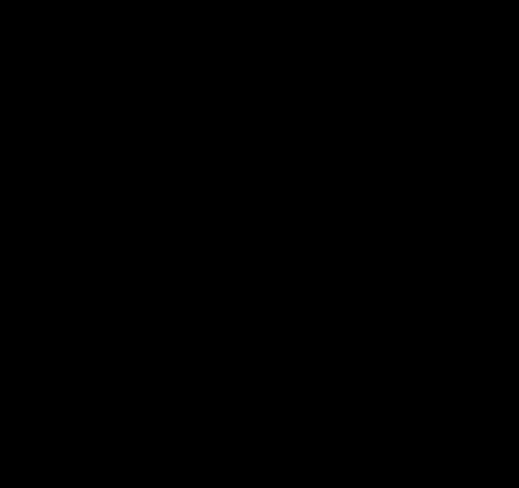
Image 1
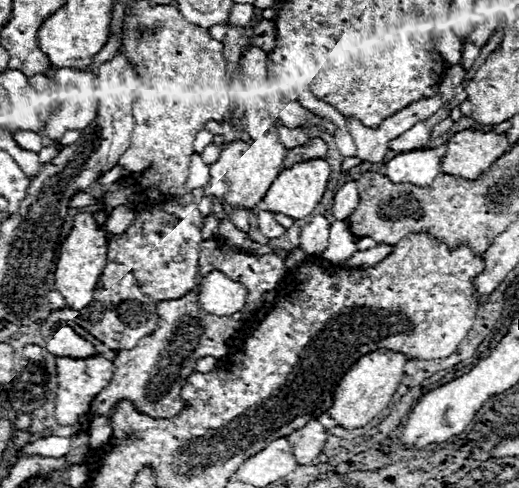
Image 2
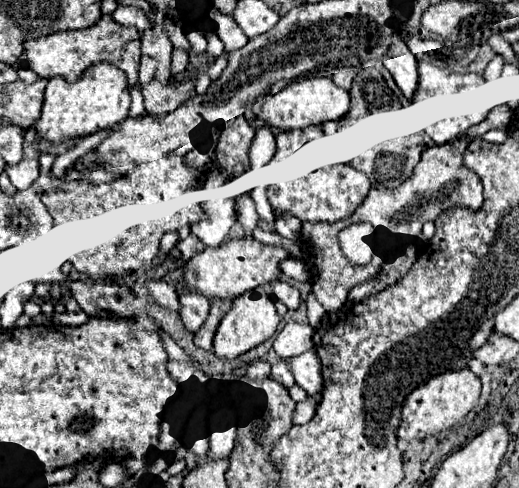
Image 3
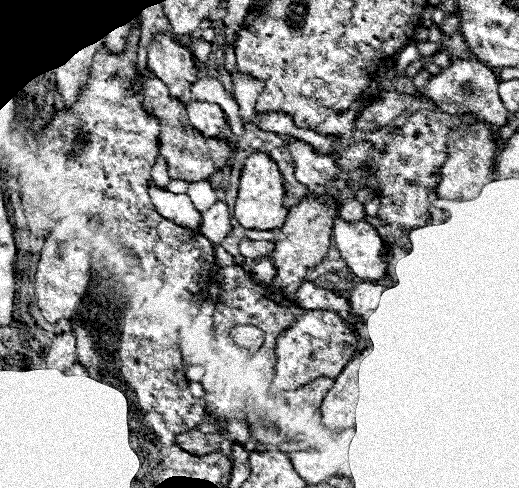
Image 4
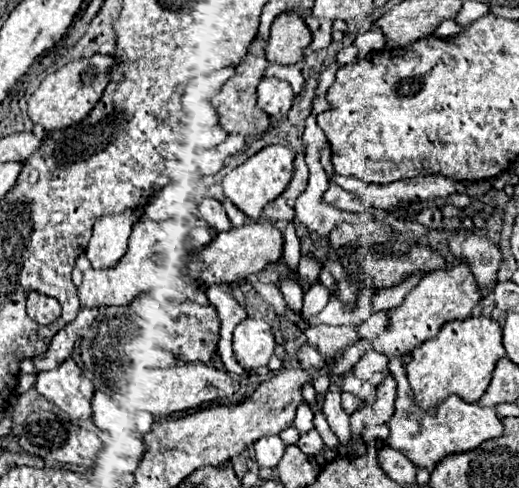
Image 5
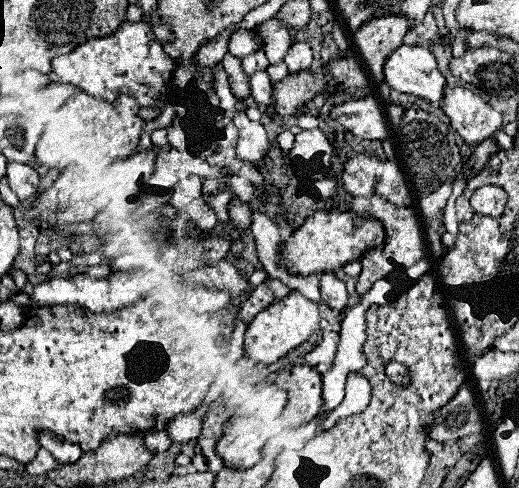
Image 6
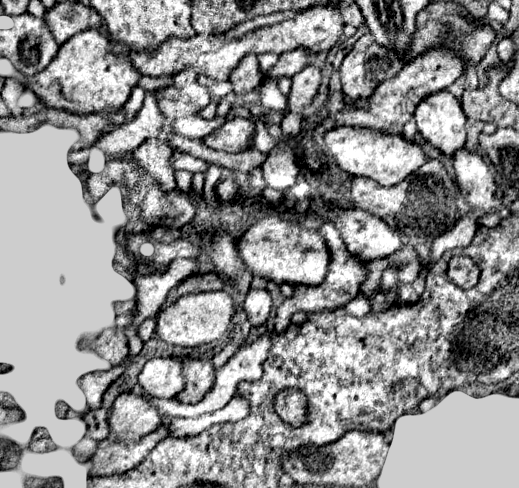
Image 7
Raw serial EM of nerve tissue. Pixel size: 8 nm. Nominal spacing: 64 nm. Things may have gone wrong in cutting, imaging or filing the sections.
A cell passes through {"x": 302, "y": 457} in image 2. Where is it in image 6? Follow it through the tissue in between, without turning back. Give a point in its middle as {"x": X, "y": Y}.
{"x": 492, "y": 365}

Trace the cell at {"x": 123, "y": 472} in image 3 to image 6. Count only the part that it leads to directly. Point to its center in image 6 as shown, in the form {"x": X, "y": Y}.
{"x": 157, "y": 440}

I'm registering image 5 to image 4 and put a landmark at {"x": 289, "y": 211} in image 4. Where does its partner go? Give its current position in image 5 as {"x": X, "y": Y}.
{"x": 267, "y": 216}

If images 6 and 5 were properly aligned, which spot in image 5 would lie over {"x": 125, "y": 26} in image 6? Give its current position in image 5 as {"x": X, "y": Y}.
{"x": 432, "y": 466}

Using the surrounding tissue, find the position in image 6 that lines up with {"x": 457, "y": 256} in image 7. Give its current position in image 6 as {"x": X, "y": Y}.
{"x": 478, "y": 189}

